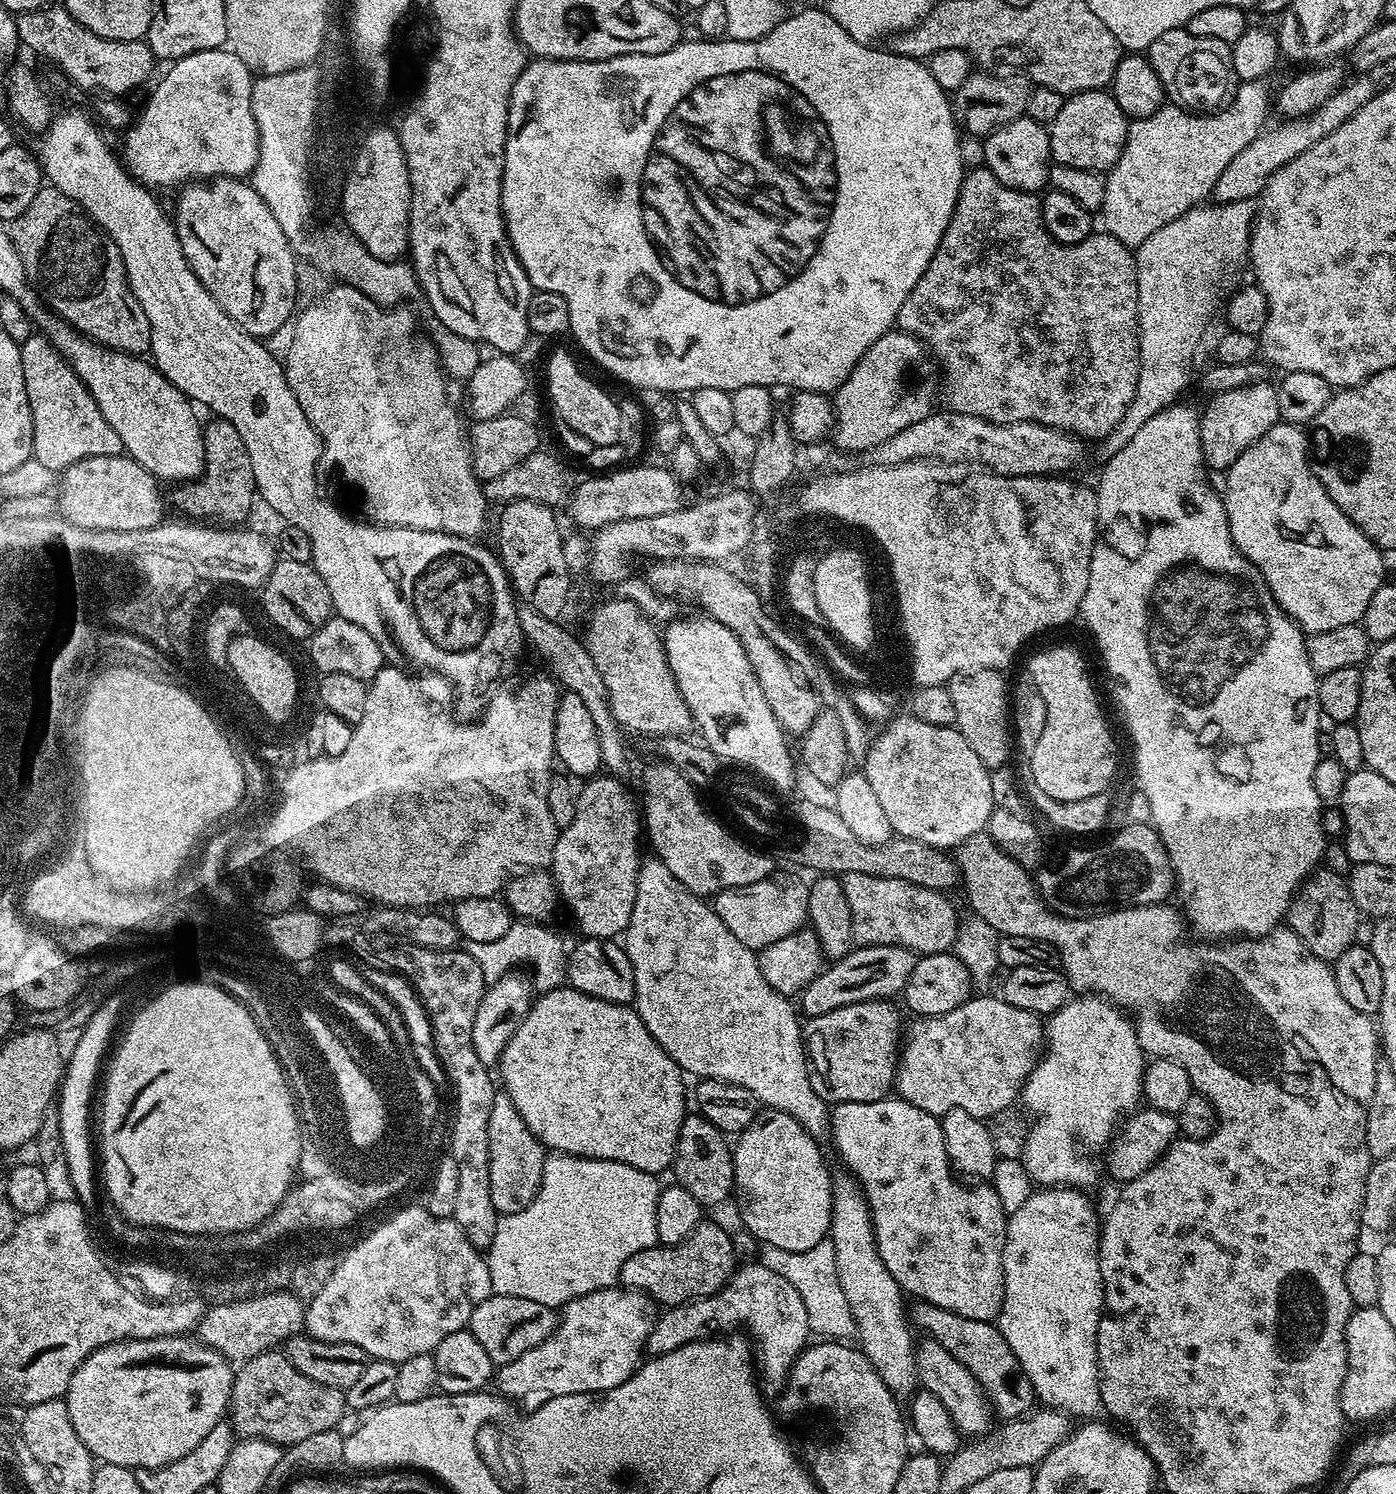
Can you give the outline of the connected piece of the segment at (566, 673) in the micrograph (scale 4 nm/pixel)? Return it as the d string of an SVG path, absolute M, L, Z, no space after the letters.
M521 603L517 607L516 613L520 619L520 628L524 632L525 641L531 647L533 644L544 655L546 663L556 667L555 675L558 677L559 683L565 689L578 694L578 698L582 698L582 702L586 705L586 710L590 710L590 718L594 718L594 730L598 730L598 746L600 747L600 762L603 771L607 775L617 778L627 777L628 748L624 745L626 732L610 710L610 698L606 694L606 686L602 682L602 676L598 674L598 666L594 666L594 658L590 658L588 649L577 637L575 640L563 628L563 623L538 614L538 610L534 610L529 604Z

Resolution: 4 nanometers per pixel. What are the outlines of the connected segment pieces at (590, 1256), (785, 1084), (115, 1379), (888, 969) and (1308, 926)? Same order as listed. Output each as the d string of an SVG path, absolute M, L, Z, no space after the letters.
M549 1155L544 1162L540 1189L536 1192L536 1197L530 1202L530 1206L526 1206L521 1212L515 1212L509 1216L500 1216L493 1242L486 1249L493 1293L498 1296L530 1298L530 1302L542 1302L542 1306L559 1309L582 1294L590 1294L594 1290L602 1290L603 1288L617 1287L620 1271L626 1262L626 1258L630 1258L647 1248L657 1247L656 1215L658 1214L658 1198L662 1184L661 1181L656 1180L659 1179L653 1173L634 1170L634 1166L626 1166L617 1160L581 1160L578 1156Z
M659 858L651 859L641 859L640 873L636 879L634 910L630 914L628 929L622 934L622 947L630 958L630 966L634 970L634 990L636 991L634 1007L642 1018L646 1030L650 1030L650 1034L654 1034L654 1038L662 1046L662 1050L666 1050L666 1054L670 1054L670 1058L674 1058L674 1062L685 1073L693 1072L696 1078L725 1080L728 1084L742 1086L746 1090L750 1090L750 1094L759 1098L764 1108L782 1110L786 1114L790 1114L790 1118L794 1118L800 1123L817 1142L827 1141L832 1134L830 1108L826 1101L816 1093L810 1082L806 1045L802 1035L802 1020L793 1001L778 990L774 990L774 986L770 986L770 982L766 982L766 978L762 978L757 953L742 942L738 942L738 938L734 938L734 934L730 934L730 930L726 930L726 922L722 922L722 918L718 918L715 907L707 899L694 895L689 888L682 886L682 882L678 882L678 878L674 878L674 874L670 874L670 866L666 866L666 862L662 862Z
M185 1334L183 1336L159 1336L145 1340L120 1340L116 1344L107 1344L94 1350L84 1359L82 1366L78 1366L74 1378L70 1378L70 1386L66 1393L70 1422L74 1422L74 1430L78 1430L78 1438L82 1438L84 1445L92 1451L93 1457L99 1463L126 1466L133 1470L166 1466L182 1458L182 1454L190 1454L190 1450L194 1450L194 1446L198 1446L198 1442L202 1442L202 1438L206 1438L206 1434L210 1434L210 1430L214 1430L214 1426L225 1419L232 1398L233 1365L222 1353L214 1351L205 1344L194 1342L194 1340L192 1344L191 1339L193 1340L191 1335Z
M858 946L838 961L833 961L799 993L798 1004L803 1015L811 1018L829 1013L854 1002L891 999L897 997L909 981L917 962L917 955L906 947Z
M1327 868L1317 869L1305 880L1297 893L1293 895L1287 925L1295 930L1315 956L1329 962L1335 962L1341 954L1357 941L1358 926L1362 913L1354 902L1347 879Z

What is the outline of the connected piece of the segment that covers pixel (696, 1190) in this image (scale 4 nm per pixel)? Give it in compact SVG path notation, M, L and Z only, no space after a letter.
M699 1114L685 1115L682 1122L682 1130L678 1134L676 1143L676 1163L674 1165L675 1183L680 1184L702 1206L718 1204L720 1206L727 1196L734 1192L736 1179L734 1178L734 1166L732 1165L733 1149L727 1144L725 1133L721 1132L709 1122L707 1118Z

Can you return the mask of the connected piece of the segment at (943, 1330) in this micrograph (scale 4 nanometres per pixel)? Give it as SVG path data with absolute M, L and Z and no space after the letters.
M923 1302L913 1303L910 1308L910 1320L922 1333L937 1340L977 1379L991 1410L997 1417L1005 1421L1014 1420L1018 1416L1027 1416L1037 1403L1036 1391L1032 1389L1030 1378L1022 1370L1018 1358L1014 1358L1014 1350L1002 1338L999 1327L995 1323L974 1318L962 1318L945 1308Z

